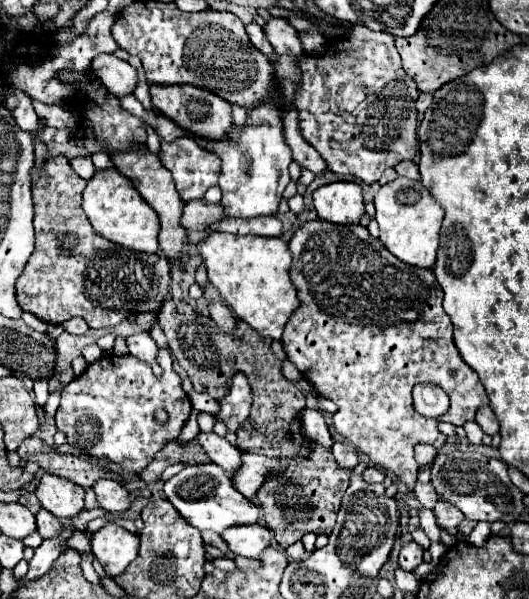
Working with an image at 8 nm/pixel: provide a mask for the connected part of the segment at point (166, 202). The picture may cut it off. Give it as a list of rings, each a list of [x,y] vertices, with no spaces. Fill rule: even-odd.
[[[146,149],[146,153],[110,153],[114,169],[120,171],[122,175],[126,175],[136,191],[148,201],[148,205],[158,213],[160,217],[160,249],[166,257],[174,259],[174,261],[182,261],[184,253],[186,253],[186,243],[188,243],[188,235],[180,225],[180,215],[182,215],[182,207],[184,201],[178,197],[176,189],[174,189],[174,181],[170,177],[170,171],[160,163],[158,155],[154,155],[150,149]]]

